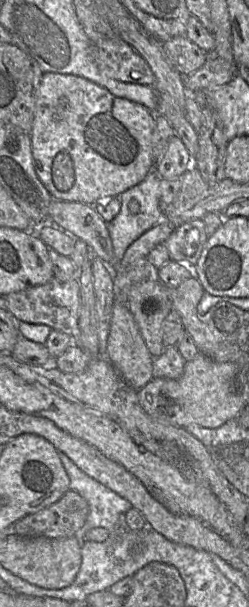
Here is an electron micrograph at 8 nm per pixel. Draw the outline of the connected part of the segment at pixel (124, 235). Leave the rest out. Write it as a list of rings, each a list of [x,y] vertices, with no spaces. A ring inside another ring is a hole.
[[[153,170],[144,181],[119,196],[120,211],[107,223],[117,263],[121,262],[126,250],[136,239],[163,220],[164,215],[160,209],[161,179]],[[132,200],[140,204],[137,214],[132,214],[129,210]]]

